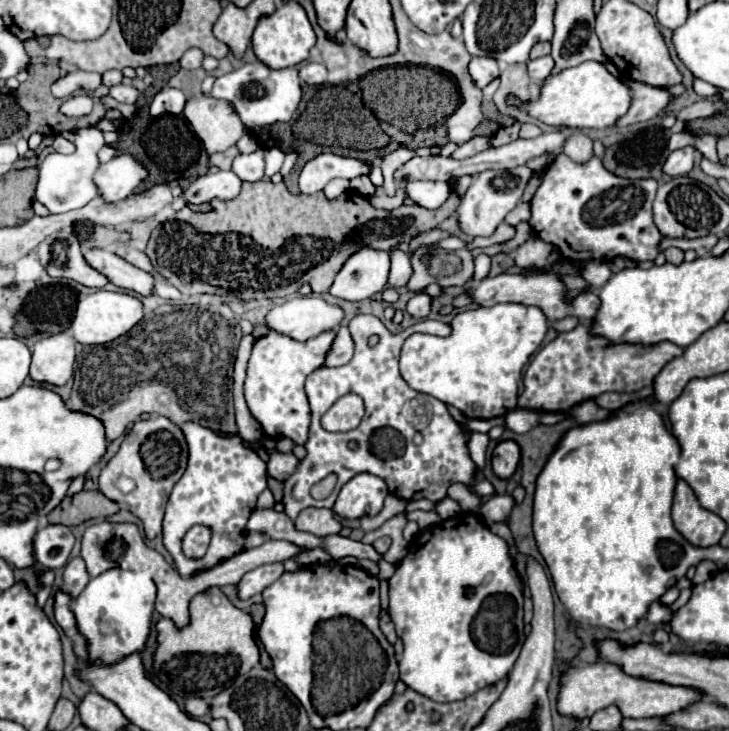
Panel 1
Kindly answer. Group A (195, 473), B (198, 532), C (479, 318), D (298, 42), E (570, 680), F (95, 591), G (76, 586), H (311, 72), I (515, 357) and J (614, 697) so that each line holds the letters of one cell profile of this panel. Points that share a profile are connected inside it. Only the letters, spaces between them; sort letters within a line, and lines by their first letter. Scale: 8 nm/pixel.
A
B
C I
D
E J
F
G
H

